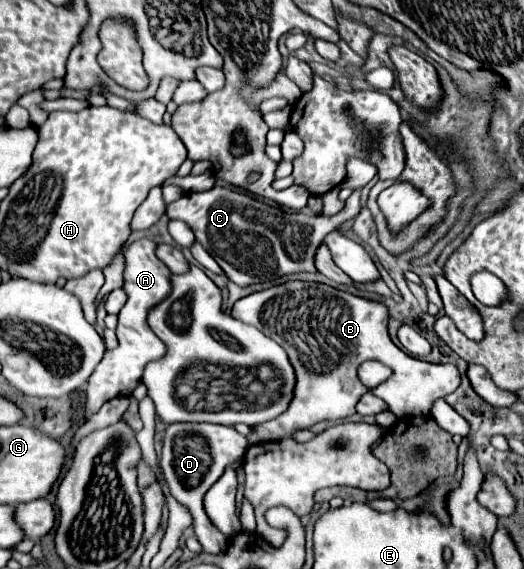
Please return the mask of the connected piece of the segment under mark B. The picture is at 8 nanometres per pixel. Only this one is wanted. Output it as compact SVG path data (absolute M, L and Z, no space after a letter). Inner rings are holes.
M286 282L286 284L280 284L280 286L250 294L250 296L246 296L246 298L242 298L234 304L232 316L246 322L246 324L256 326L266 336L276 340L288 352L288 358L290 358L290 362L296 370L296 390L294 390L294 400L290 402L290 408L284 414L280 414L276 420L270 420L270 422L264 422L260 426L252 428L252 434L248 436L250 444L290 438L292 432L310 428L316 422L340 420L340 418L348 418L348 416L356 414L358 400L362 398L362 394L368 392L368 388L358 380L356 370L366 360L380 360L380 362L384 362L386 366L390 366L394 370L394 374L384 384L374 388L372 392L378 398L382 398L388 404L390 412L394 412L400 418L402 416L428 416L430 410L432 410L434 400L452 394L460 386L460 374L458 374L454 364L422 362L422 360L402 352L390 340L390 334L388 334L388 308L384 308L384 304L352 296L348 292L336 290L336 288L326 286L326 284Z

